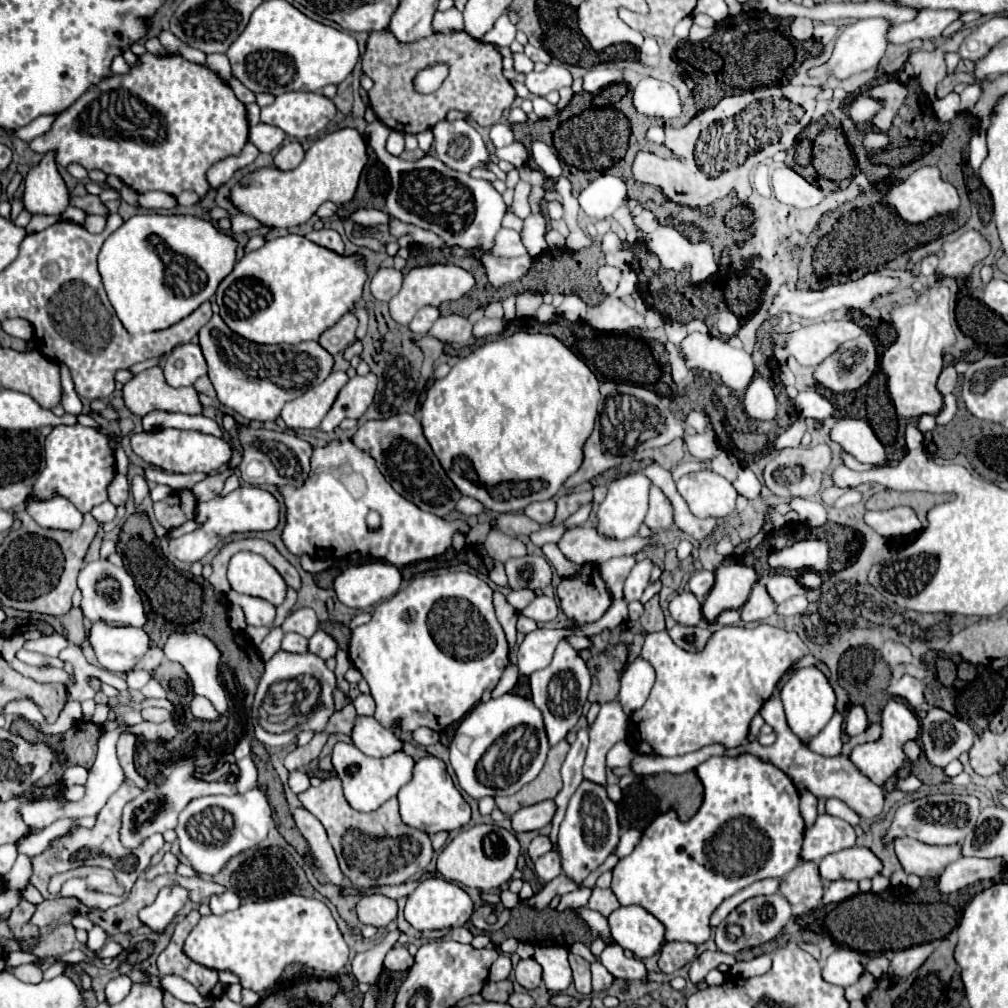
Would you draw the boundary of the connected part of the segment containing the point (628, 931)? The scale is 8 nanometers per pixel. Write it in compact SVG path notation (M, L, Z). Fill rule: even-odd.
M621 906L609 916L613 938L637 958L649 958L659 952L665 934L663 924L639 906Z

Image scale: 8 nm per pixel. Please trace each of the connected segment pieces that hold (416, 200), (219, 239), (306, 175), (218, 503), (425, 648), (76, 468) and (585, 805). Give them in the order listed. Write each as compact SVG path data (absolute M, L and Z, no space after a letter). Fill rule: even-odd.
M379 120L369 122L365 130L369 146L387 166L391 176L391 192L387 196L385 210L401 222L415 224L417 228L435 232L447 244L447 248L467 250L469 256L477 258L485 268L491 288L503 288L507 284L521 280L533 264L531 256L521 256L521 258L491 256L491 244L495 244L495 236L501 228L501 220L507 210L501 194L491 186L491 182L475 180L465 172L451 170L437 156L431 154L425 154L415 162L395 158L385 150L385 141L390 133L391 129Z
M135 214L125 220L105 242L99 252L99 274L103 288L117 318L131 334L157 332L177 324L181 318L197 310L205 300L209 300L221 280L231 274L237 260L237 240L223 234L213 222L197 216L177 216L177 214Z
M341 128L319 138L307 152L303 162L289 172L277 168L261 168L245 176L233 190L231 200L243 212L265 226L291 228L307 222L323 202L345 204L353 200L359 176L367 166L367 142L355 128Z
M239 486L225 498L215 498L211 502L198 502L195 521L201 526L197 532L185 534L177 540L169 540L169 552L181 562L197 562L201 560L217 542L232 533L257 532L257 530L273 530L279 524L279 504L275 496L255 486Z
M453 567L434 569L413 577L405 590L375 606L371 622L351 630L349 658L367 680L377 702L375 718L387 730L415 732L415 728L421 726L435 732L445 730L461 720L481 700L487 688L497 686L509 662L507 640L491 600L493 590L478 575L455 571Z
M81 424L55 426L45 438L45 470L33 484L33 500L51 500L51 496L63 496L71 500L81 512L91 512L95 506L109 500L107 488L117 476L115 448L111 440L121 444L121 436L103 434L99 428Z
M583 780L575 794L571 796L565 820L559 826L559 850L563 872L575 882L583 882L589 872L593 872L599 864L605 862L605 858L615 850L617 842L619 842L619 822L615 802L609 800L605 786Z

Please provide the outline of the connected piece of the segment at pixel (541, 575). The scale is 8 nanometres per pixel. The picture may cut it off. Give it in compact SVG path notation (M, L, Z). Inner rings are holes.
M521 556L521 558L511 558L505 562L509 586L513 590L519 588L531 588L539 590L551 584L551 566L543 556Z

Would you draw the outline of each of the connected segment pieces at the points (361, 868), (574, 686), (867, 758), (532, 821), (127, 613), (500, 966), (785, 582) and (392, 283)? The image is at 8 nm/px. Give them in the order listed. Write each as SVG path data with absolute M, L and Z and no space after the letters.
M327 778L321 786L309 788L307 792L299 794L299 800L303 808L307 808L327 830L345 878L351 880L357 888L377 884L403 884L417 872L423 872L433 858L431 836L423 830L403 824L397 798L387 800L379 810L371 814L363 814L349 806L343 796L339 778Z
M561 640L559 646L555 648L551 664L545 670L533 672L529 678L529 684L533 692L533 704L543 714L549 744L555 746L567 736L569 730L573 730L573 726L581 718L581 706L587 702L587 692L591 688L591 674L585 662L577 656L577 650L573 650L565 640Z
M889 700L883 708L883 716L881 716L881 724L883 724L883 736L877 742L869 742L869 744L861 744L851 752L851 760L859 766L859 770L863 774L867 774L875 784L883 784L889 776L895 774L895 770L903 764L905 754L903 754L903 742L907 740L915 740L919 736L919 720L917 716L899 700Z
M545 800L527 808L517 810L511 816L511 826L513 832L533 832L533 830L543 830L545 826L549 826L551 818L555 814L555 804L553 800Z
M91 568L79 572L77 586L81 590L81 610L83 614L91 614L91 618L125 624L125 626L143 626L147 622L143 602L135 588L133 578L121 568L121 584L119 584L119 598L107 600L103 594L97 592L95 584L99 574L91 574Z
M499 954L499 958L497 958L497 960L493 962L493 966L491 966L489 980L499 982L499 980L505 980L509 974L511 974L511 960L509 960L509 956Z
M773 574L763 578L763 584L767 584L767 592L771 596L771 600L775 600L775 604L785 602L787 598L795 596L795 594L805 594L807 590L797 582L797 578L793 576L781 576L781 574Z
M379 268L375 272L375 276L371 278L371 294L377 300L389 302L401 290L401 282L403 282L401 272L397 272L393 268Z

